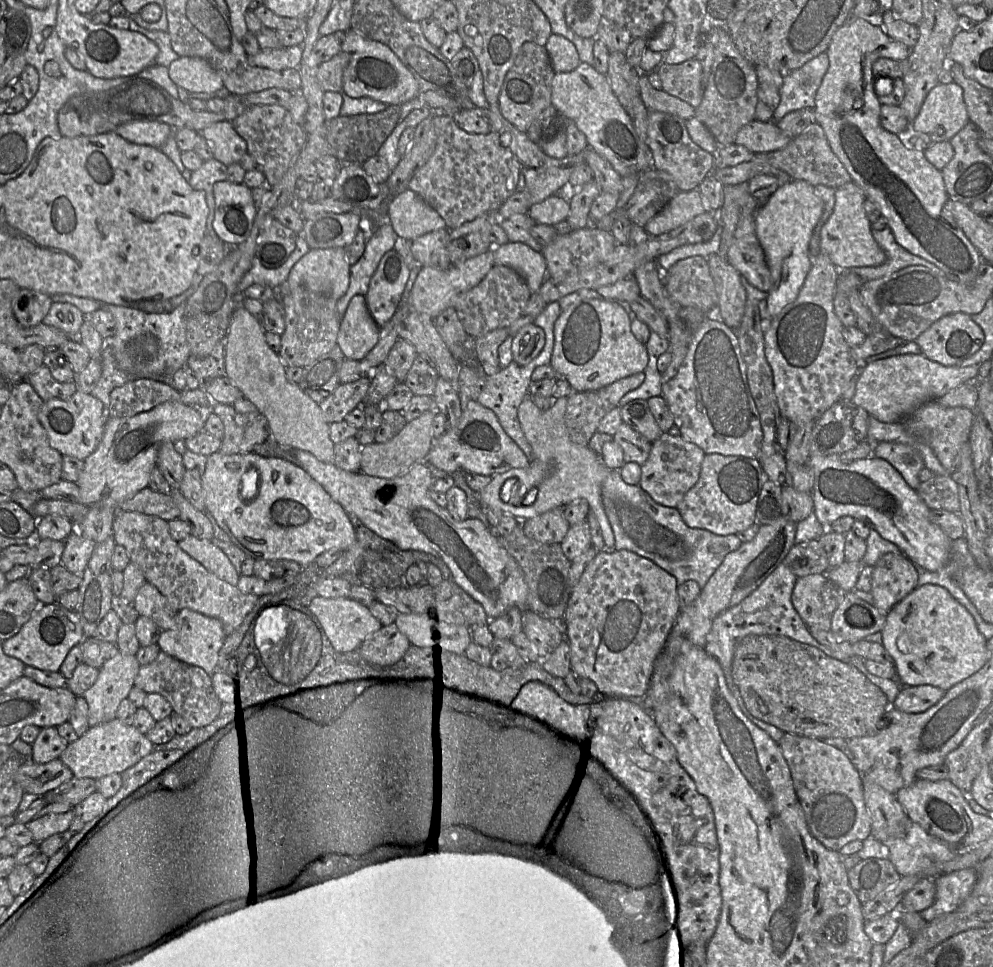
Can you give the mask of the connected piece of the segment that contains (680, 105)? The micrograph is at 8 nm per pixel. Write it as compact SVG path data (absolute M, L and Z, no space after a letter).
M648 74L640 75L639 91L648 112L669 113L683 120L688 120L695 115L696 109L689 103L668 94L663 89L655 89L648 79Z

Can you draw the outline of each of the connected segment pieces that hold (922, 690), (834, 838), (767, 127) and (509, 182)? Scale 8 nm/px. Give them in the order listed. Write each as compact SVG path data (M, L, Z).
M932 685L902 686L893 707L906 713L922 713L938 703L945 690Z
M785 733L778 743L789 766L794 788L812 836L826 848L839 851L849 842L864 841L871 834L871 817L867 810L862 777L851 760L838 748L824 740Z
M753 120L744 125L735 138L735 143L742 145L752 153L772 152L784 148L791 138L784 135L776 122Z
M434 113L437 136L434 153L415 173L408 189L435 209L449 230L459 228L478 216L498 211L517 191L520 166L512 152L501 144L499 134L470 134L462 130L452 115Z

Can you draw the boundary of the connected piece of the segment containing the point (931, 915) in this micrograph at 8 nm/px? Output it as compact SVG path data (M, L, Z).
M967 868L935 877L935 901L930 907L919 912L920 916L930 922L942 914L956 911L970 894L976 881L975 868Z

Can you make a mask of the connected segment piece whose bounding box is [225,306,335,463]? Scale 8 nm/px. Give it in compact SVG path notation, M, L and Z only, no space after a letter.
M243 306L234 310L225 337L226 376L265 415L277 443L310 452L320 461L333 463L335 444L330 438L330 424L324 419L319 404L297 383L287 379L286 367L267 344L265 332L260 321Z

